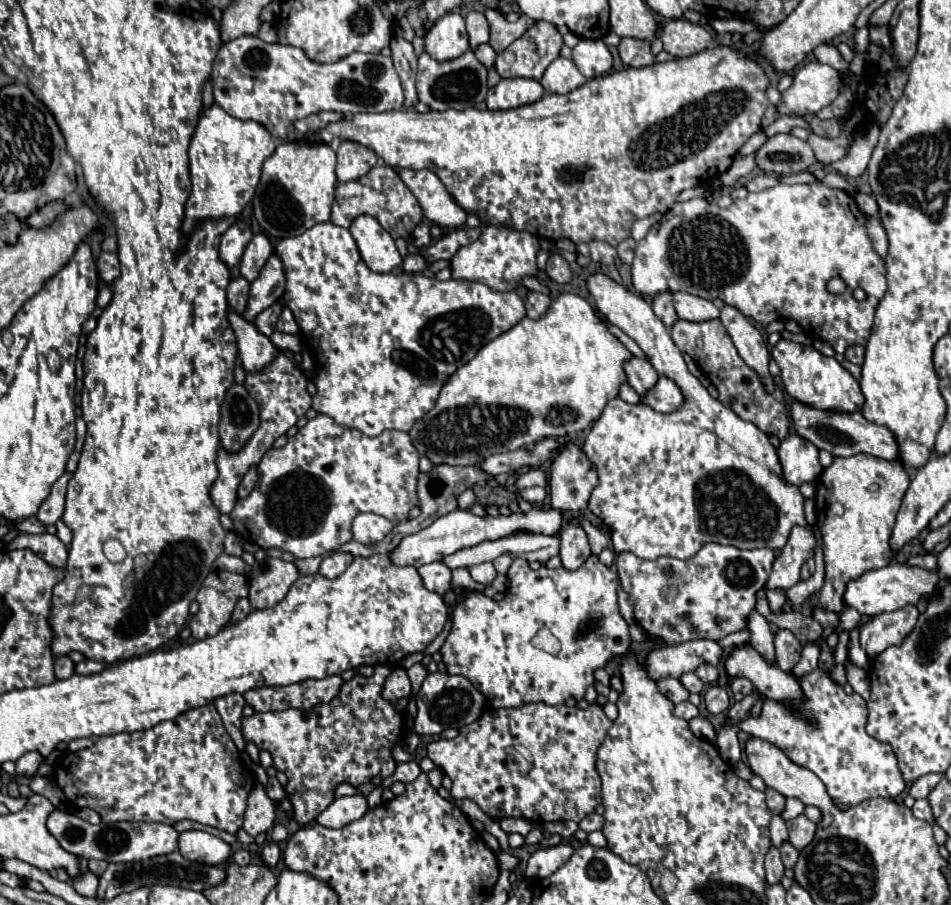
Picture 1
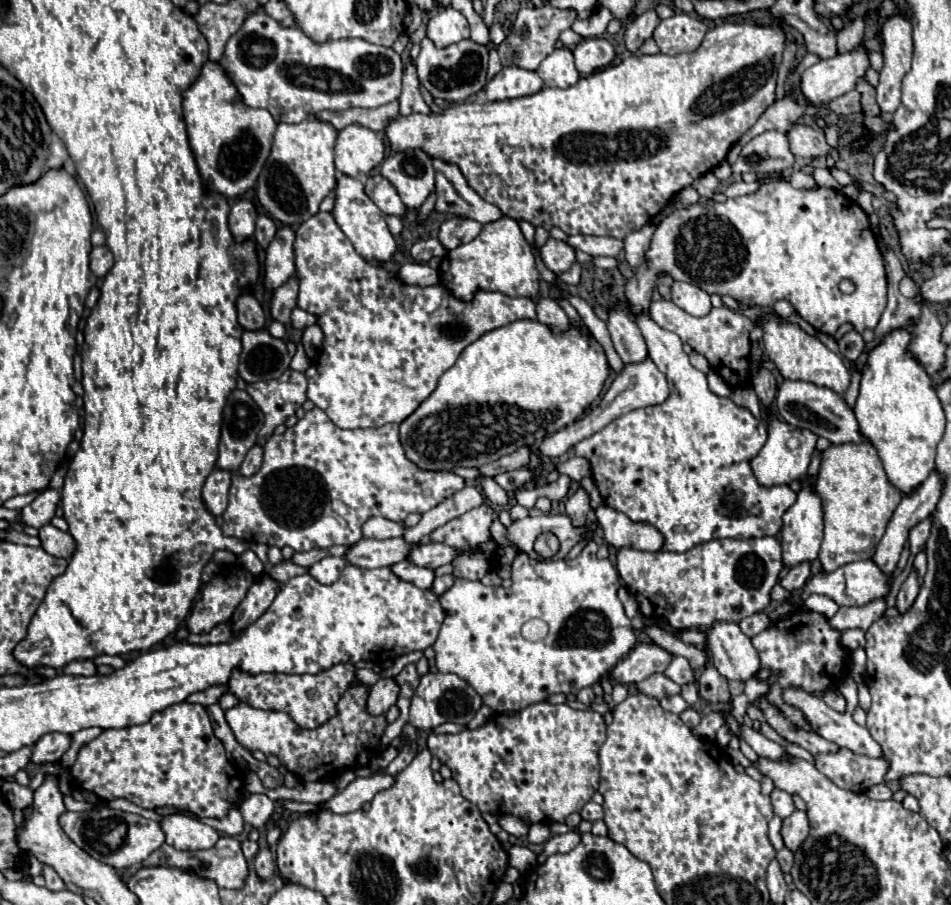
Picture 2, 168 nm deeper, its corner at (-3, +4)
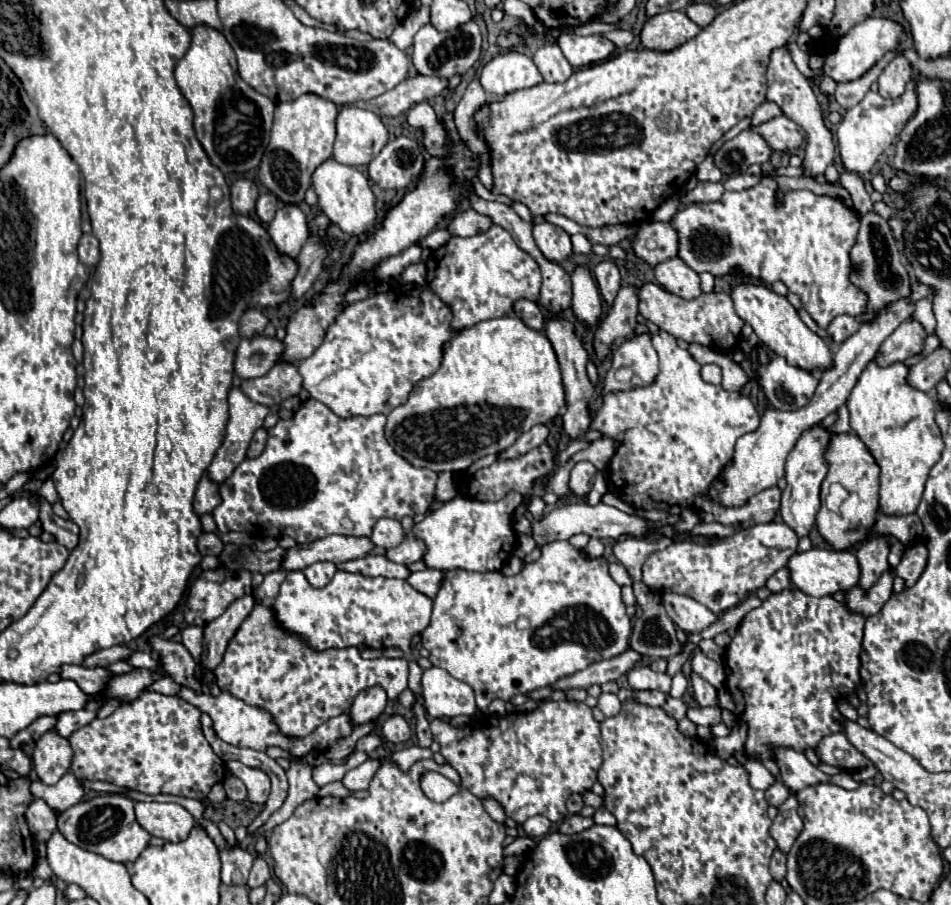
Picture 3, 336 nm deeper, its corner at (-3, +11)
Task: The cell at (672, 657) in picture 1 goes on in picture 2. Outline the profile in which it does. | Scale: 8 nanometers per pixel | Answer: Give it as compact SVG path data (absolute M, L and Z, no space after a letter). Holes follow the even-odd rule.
M640 644L640 646L634 646L632 652L628 652L628 656L620 660L604 676L614 678L620 684L630 684L630 682L636 684L656 672L664 672L670 660L672 660L672 654L666 652L664 648L654 644Z

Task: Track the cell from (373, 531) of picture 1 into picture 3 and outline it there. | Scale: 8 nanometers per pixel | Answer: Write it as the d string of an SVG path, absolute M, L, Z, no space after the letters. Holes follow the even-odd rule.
M384 517L374 525L370 539L374 541L374 545L390 549L390 547L396 547L404 539L404 529L402 529L398 519L386 519Z

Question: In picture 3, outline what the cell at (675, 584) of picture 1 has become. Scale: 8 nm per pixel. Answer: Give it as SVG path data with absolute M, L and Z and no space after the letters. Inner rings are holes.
M782 521L752 525L730 537L714 537L708 543L680 541L652 553L642 567L642 581L654 593L678 593L696 599L716 615L740 605L750 593L766 585L778 569L796 553L798 537Z

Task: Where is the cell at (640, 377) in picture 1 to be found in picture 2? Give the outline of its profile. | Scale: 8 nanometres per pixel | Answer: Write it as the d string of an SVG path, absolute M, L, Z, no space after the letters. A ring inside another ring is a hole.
M612 306L608 310L608 332L612 336L614 348L620 354L624 364L642 362L648 356L646 342L642 338L640 328L632 320L632 316L622 306Z

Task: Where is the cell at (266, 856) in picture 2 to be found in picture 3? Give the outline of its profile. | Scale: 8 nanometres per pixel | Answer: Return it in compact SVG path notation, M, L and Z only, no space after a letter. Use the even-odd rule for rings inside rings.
M258 855L258 857L254 859L254 867L252 867L252 871L250 871L248 885L250 885L250 887L260 887L260 885L266 883L266 879L270 879L270 867L268 867L268 863L264 861L264 857Z

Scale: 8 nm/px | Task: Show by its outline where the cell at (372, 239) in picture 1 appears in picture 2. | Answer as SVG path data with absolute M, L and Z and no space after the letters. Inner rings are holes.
M340 176L336 178L336 188L334 188L334 208L332 216L340 230L346 234L346 238L352 242L354 250L364 258L364 260L388 260L396 252L396 242L394 236L390 234L384 216L380 208L366 196L364 184L358 178L350 176Z

